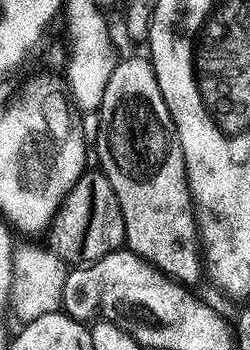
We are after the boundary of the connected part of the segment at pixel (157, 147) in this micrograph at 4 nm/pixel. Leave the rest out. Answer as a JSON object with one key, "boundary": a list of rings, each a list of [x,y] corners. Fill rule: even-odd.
{"boundary":[[[121,57],[110,73],[98,111],[101,126],[100,135],[96,138],[96,154],[100,157],[98,166],[104,171],[106,180],[110,180],[114,196],[118,196],[127,249],[142,256],[177,282],[193,284],[192,282],[202,278],[202,256],[198,247],[198,231],[184,153],[180,147],[180,138],[176,134],[172,113],[166,108],[166,100],[162,100],[162,88],[158,88],[151,57],[143,57]]]}

